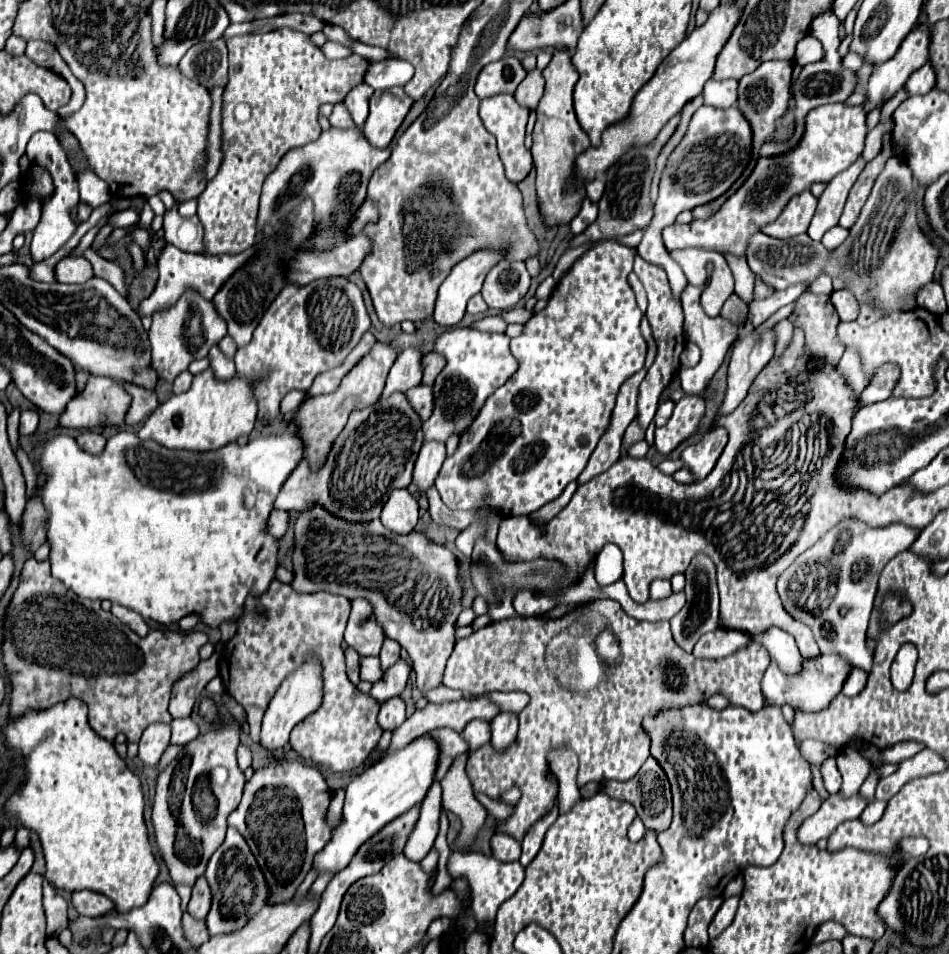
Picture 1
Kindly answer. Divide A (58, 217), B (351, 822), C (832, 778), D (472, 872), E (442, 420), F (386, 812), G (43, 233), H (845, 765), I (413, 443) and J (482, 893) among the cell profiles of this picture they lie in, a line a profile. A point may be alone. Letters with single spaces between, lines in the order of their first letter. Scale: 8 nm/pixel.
A G
B F
C
D J
E
H
I

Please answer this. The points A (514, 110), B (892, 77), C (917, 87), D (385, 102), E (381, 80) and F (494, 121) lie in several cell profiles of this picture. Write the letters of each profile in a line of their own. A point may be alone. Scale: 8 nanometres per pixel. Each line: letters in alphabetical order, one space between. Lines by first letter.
A F
B
C
D
E

